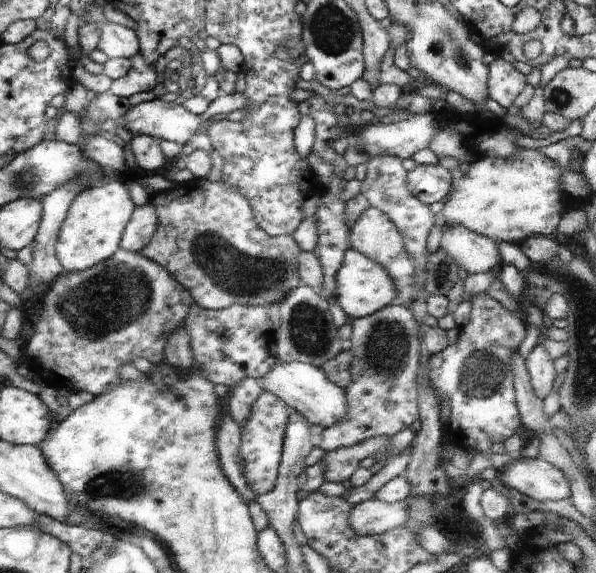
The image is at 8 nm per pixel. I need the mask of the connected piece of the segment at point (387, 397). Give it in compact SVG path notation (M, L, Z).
M398 302L385 306L370 316L355 318L347 345L352 354L352 360L349 365L350 384L344 389L346 416L342 418L342 422L324 429L319 447L324 452L354 446L354 444L360 444L360 442L378 438L378 436L393 436L400 430L410 428L412 423L419 418L417 376L424 352L418 325L410 308Z

